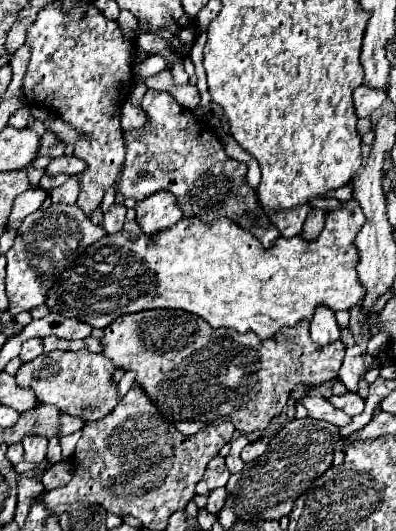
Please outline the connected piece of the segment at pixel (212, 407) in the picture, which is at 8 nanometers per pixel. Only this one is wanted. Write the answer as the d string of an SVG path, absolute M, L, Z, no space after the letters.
M154 309L140 311L118 317L108 327L104 327L102 355L116 365L116 369L134 371L136 385L148 393L148 399L164 413L168 421L176 425L176 429L184 435L194 435L208 425L218 425L222 421L230 421L238 431L252 433L266 429L268 421L274 415L280 415L286 407L290 391L298 383L320 385L338 375L338 369L344 359L342 341L334 341L332 345L318 347L310 339L308 321L302 321L296 327L282 329L276 337L268 341L258 341L256 333L248 331L244 335L232 329L212 329L204 319L192 313L180 313L170 309Z

